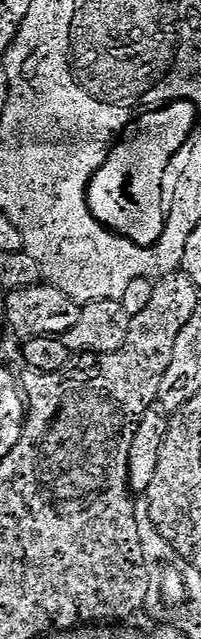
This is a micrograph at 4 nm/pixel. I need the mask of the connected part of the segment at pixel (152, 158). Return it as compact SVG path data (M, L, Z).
M152 122L148 136L142 136L136 131L126 142L116 143L105 164L94 169L91 184L87 187L85 212L96 220L96 225L112 230L123 228L125 235L139 240L139 244L155 240L155 232L161 232L160 223L163 217L161 210L156 208L157 202L161 202L161 197L157 194L157 170L163 164L163 157L156 153L160 151L159 139L166 132L165 125Z

